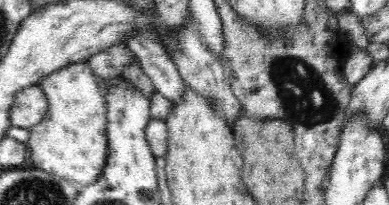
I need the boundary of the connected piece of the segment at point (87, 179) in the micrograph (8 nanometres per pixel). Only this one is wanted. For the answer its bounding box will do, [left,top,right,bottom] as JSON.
[26,62,107,188]

